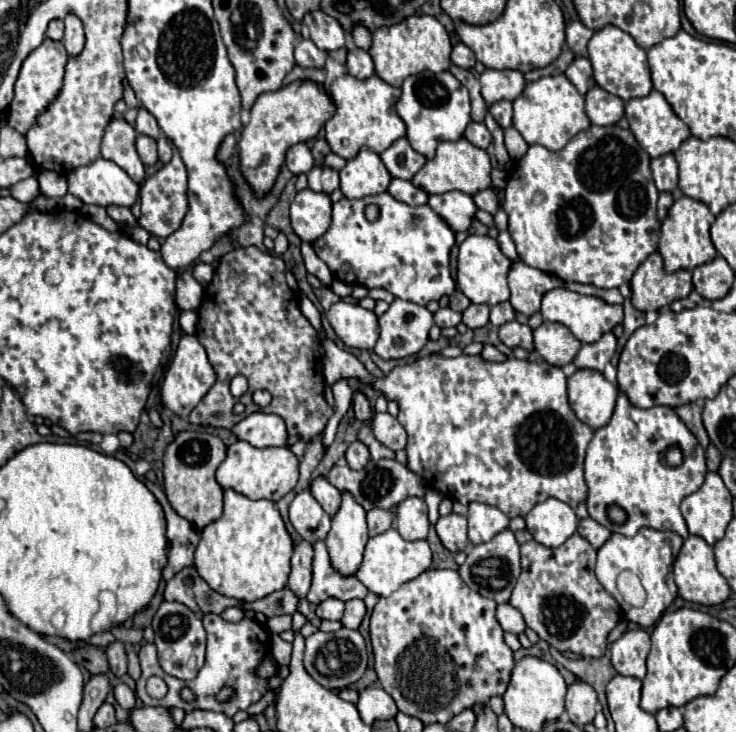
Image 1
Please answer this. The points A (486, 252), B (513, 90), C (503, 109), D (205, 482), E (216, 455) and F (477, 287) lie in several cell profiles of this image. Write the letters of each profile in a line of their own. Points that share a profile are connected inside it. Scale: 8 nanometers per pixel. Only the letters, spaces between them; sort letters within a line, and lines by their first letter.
A F
B
C
D E

